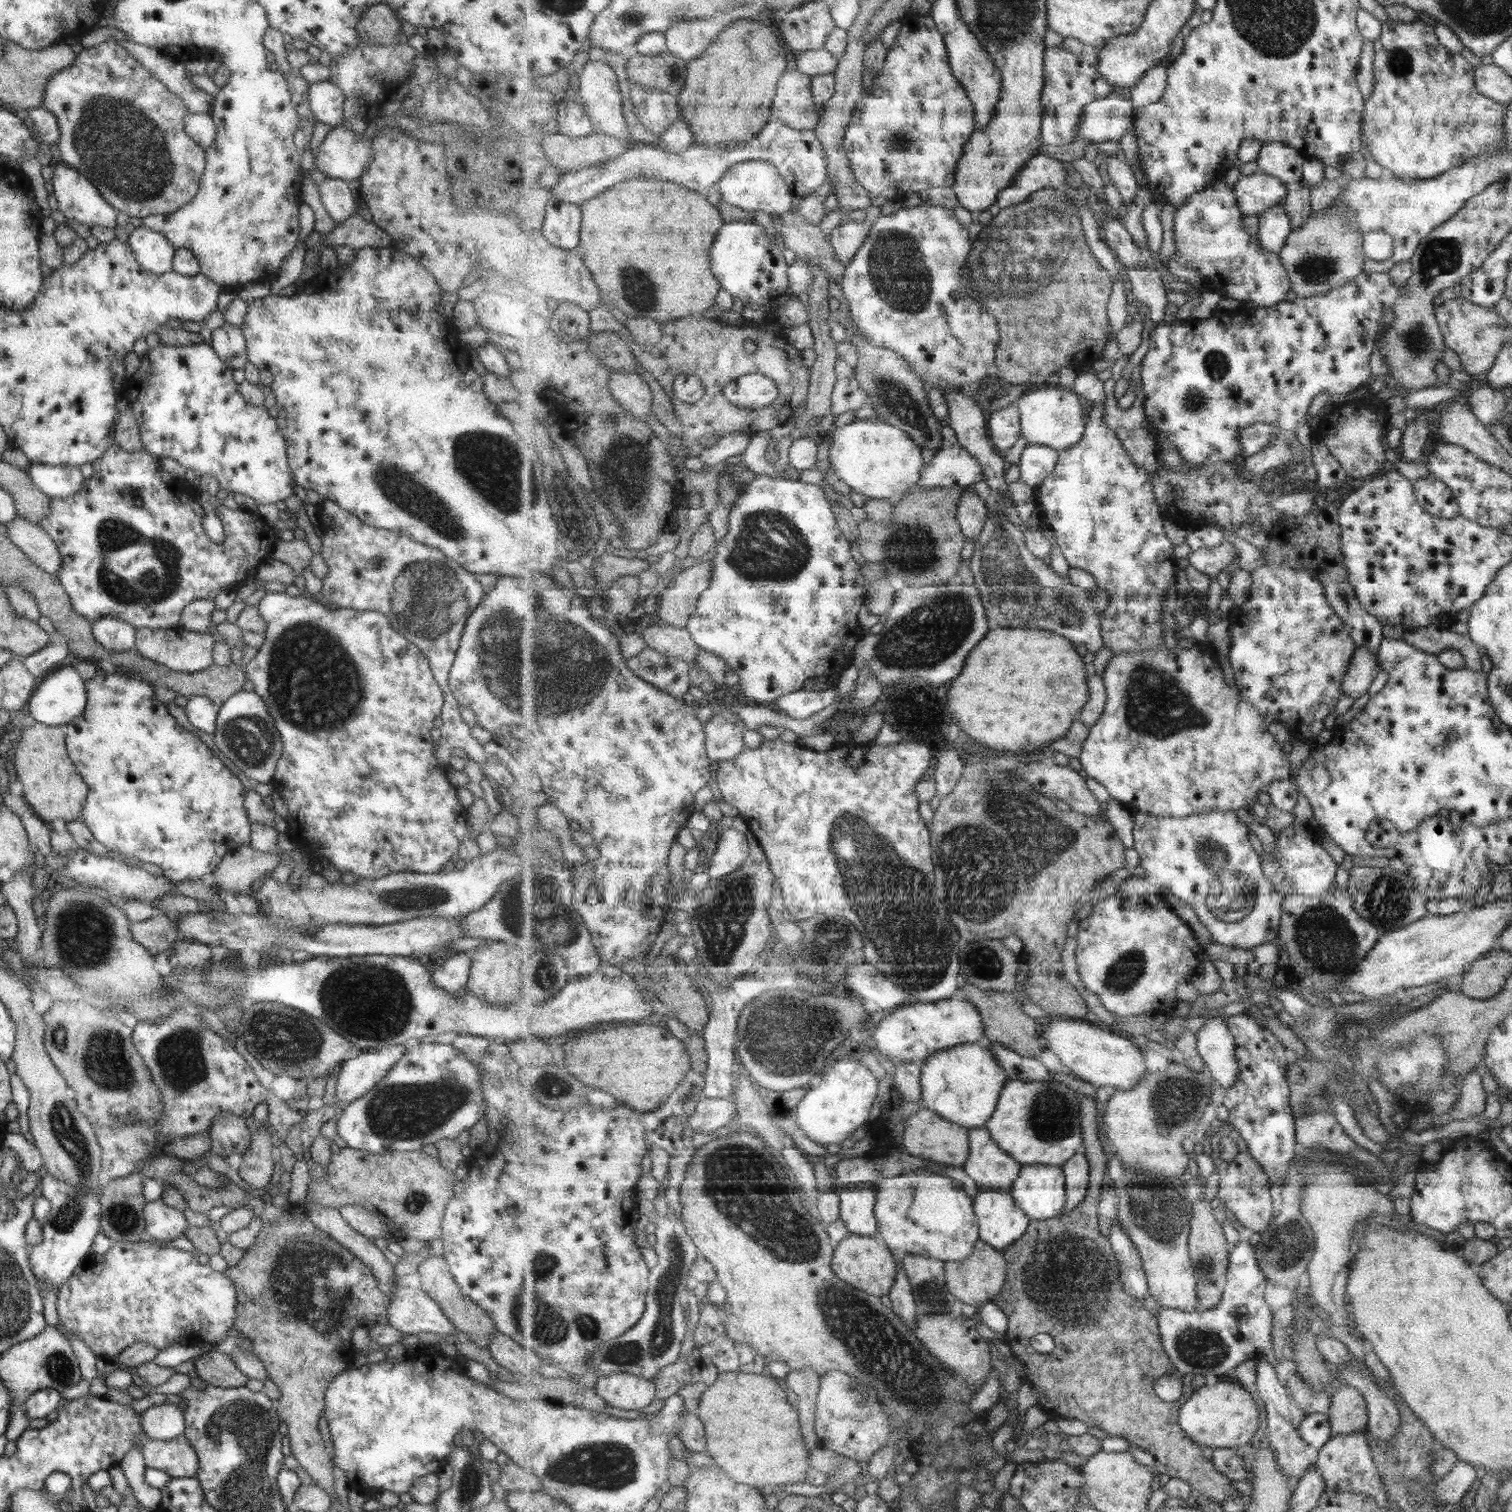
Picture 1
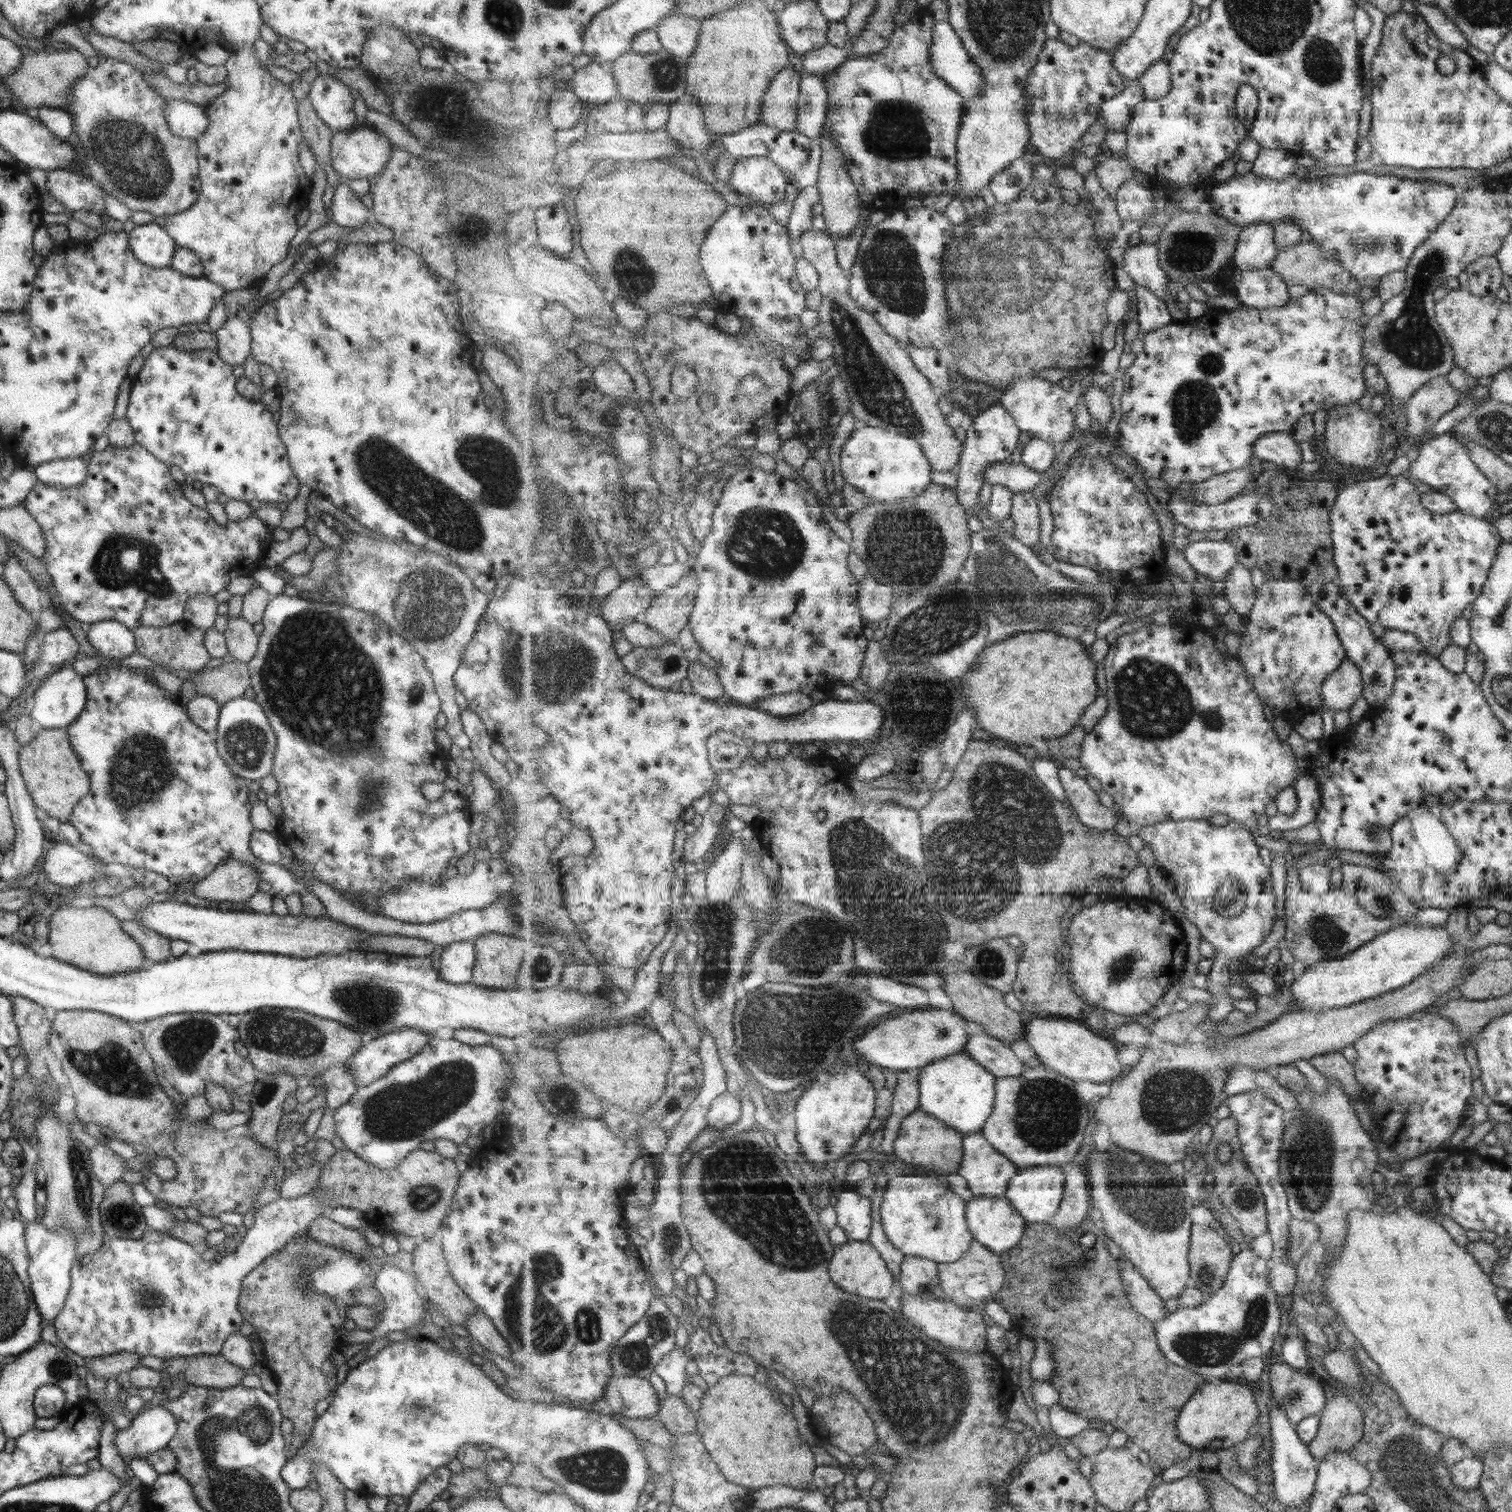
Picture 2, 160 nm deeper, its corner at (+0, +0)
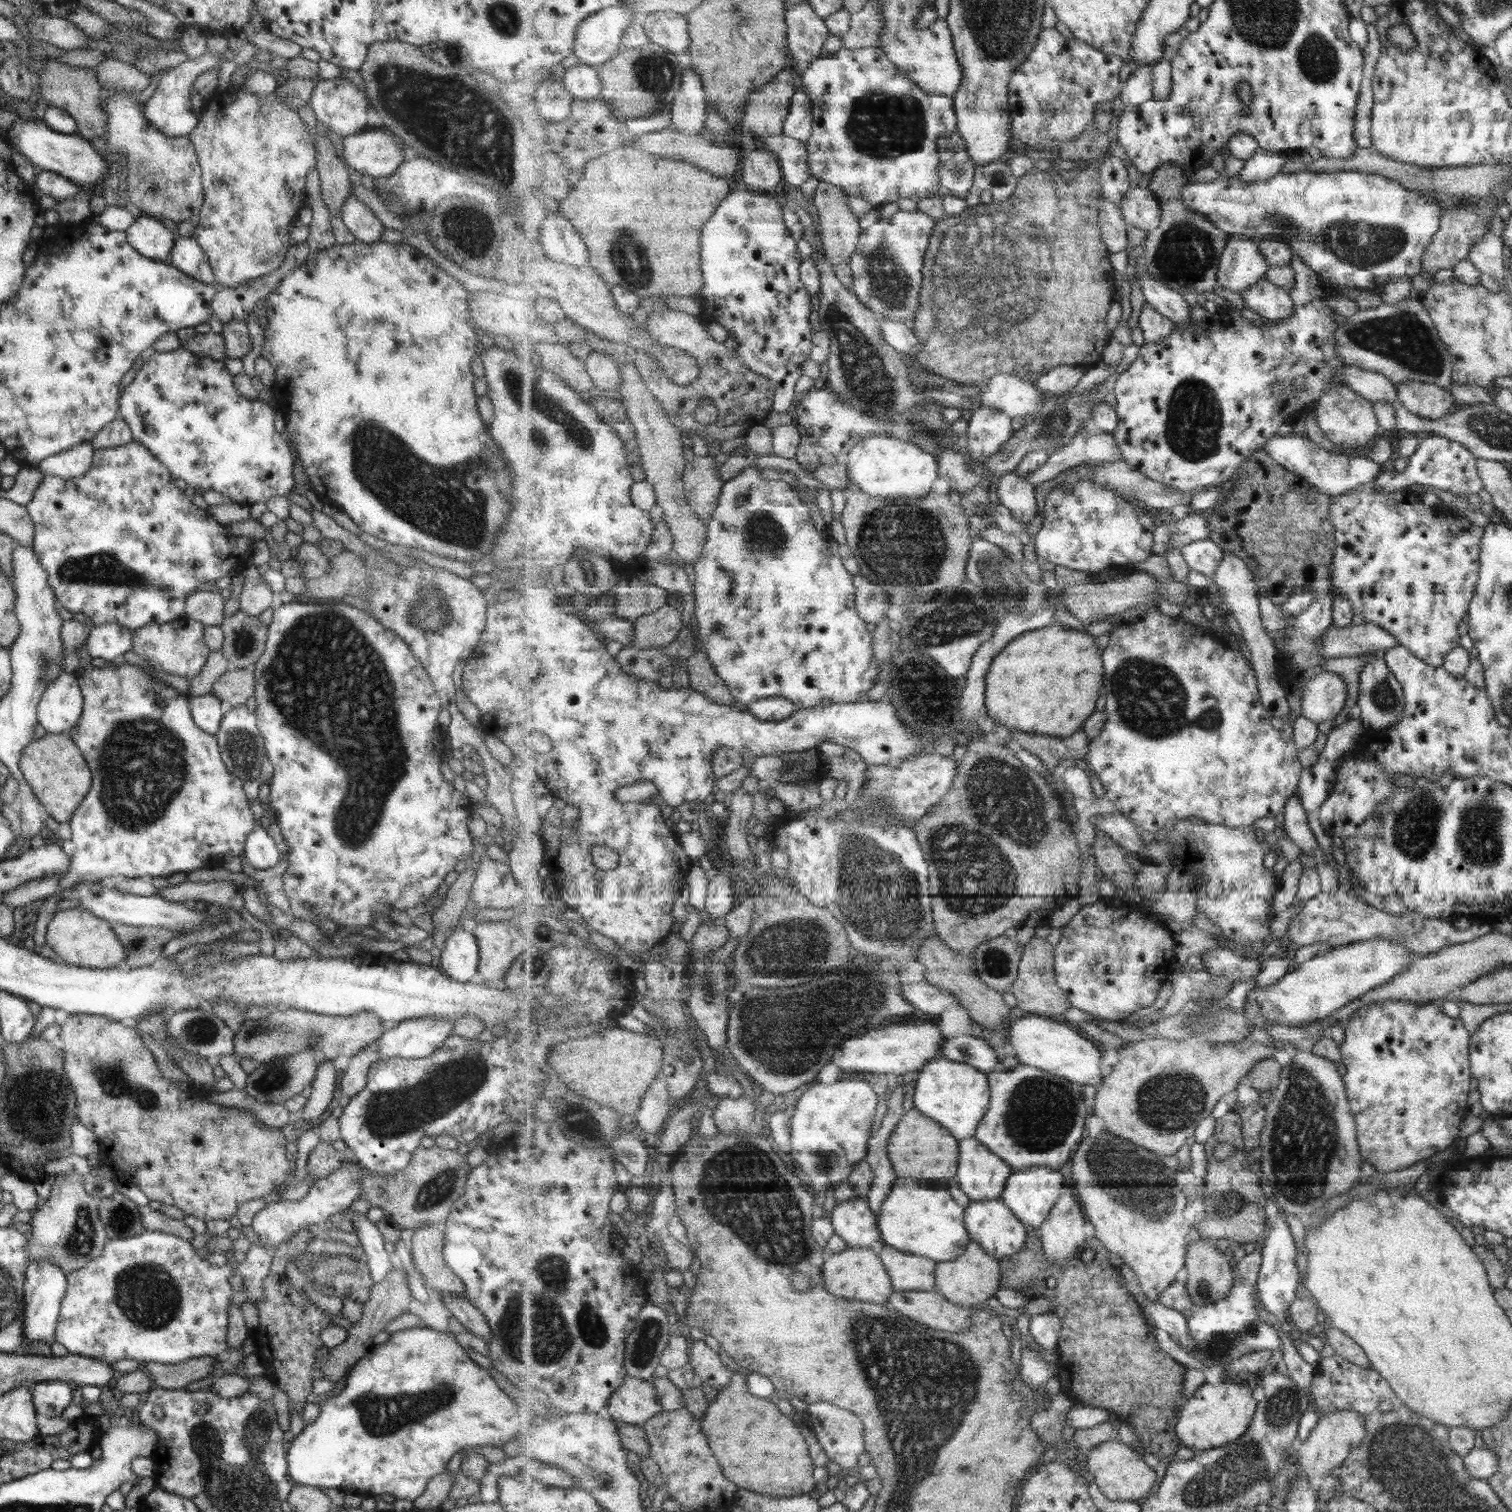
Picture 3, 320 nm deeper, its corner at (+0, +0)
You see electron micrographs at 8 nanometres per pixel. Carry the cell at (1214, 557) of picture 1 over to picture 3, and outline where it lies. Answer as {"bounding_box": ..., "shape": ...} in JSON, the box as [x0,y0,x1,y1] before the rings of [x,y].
{"bounding_box":[1181,538,1225,578],"shape":[[[1209,538],[1192,542],[1184,546],[1181,552],[1188,562],[1190,570],[1197,570],[1197,572],[1213,578],[1217,567],[1223,560],[1225,550]]]}

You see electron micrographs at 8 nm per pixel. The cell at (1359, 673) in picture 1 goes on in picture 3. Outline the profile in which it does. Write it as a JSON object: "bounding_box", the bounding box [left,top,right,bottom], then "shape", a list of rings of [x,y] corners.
{"bounding_box":[1301,671,1345,722],"shape":[[[1323,671],[1304,685],[1301,714],[1313,722],[1332,720],[1345,702],[1345,684],[1341,676]]]}

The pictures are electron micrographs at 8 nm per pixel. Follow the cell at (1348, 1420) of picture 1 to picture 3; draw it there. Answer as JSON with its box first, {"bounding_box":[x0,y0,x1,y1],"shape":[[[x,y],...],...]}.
{"bounding_box":[1292,1410,1364,1481],"shape":[[[1337,1410],[1323,1415],[1319,1414],[1311,1436],[1300,1442],[1292,1453],[1300,1464],[1300,1468],[1312,1480],[1318,1481],[1336,1471],[1349,1452],[1359,1449],[1364,1436],[1363,1418],[1352,1410]]]}

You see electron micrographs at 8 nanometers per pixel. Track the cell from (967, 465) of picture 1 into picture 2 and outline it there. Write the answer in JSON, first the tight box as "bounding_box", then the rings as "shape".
{"bounding_box":[985,459,1043,492],"shape":[[[1018,459],[1003,463],[993,463],[985,471],[986,482],[992,485],[1008,486],[1013,492],[1035,490],[1043,480],[1043,473],[1029,468]]]}

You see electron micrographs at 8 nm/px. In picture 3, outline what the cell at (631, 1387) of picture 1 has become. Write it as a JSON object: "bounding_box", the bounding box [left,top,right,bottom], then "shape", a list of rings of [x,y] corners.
{"bounding_box":[607,1376,664,1426],"shape":[[[627,1376],[624,1385],[609,1399],[607,1408],[615,1421],[644,1426],[664,1406],[651,1380]]]}

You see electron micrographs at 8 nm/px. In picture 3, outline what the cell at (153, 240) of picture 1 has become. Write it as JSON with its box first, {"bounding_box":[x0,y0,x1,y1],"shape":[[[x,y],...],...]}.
{"bounding_box":[124,213,175,262],"shape":[[[136,213],[134,221],[124,230],[126,241],[140,256],[153,262],[168,262],[175,239],[159,218]]]}

